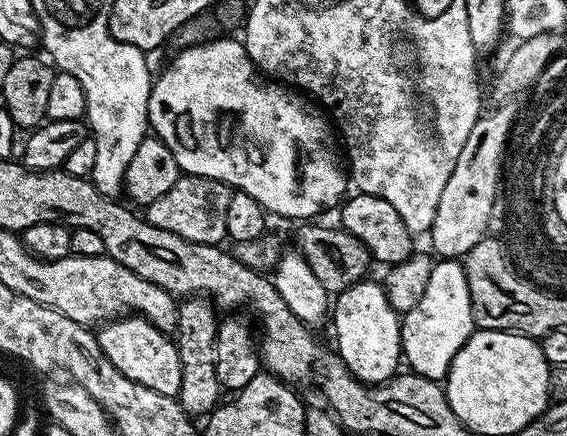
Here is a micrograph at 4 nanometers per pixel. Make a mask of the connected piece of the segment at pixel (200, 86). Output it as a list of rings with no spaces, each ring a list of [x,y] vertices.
[[[223,38],[182,48],[163,76],[152,82],[147,106],[150,130],[169,145],[182,174],[209,177],[227,183],[235,191],[249,193],[272,216],[311,221],[326,207],[338,208],[349,179],[340,152],[335,152],[337,135],[328,116],[306,94],[260,77],[242,42]]]

